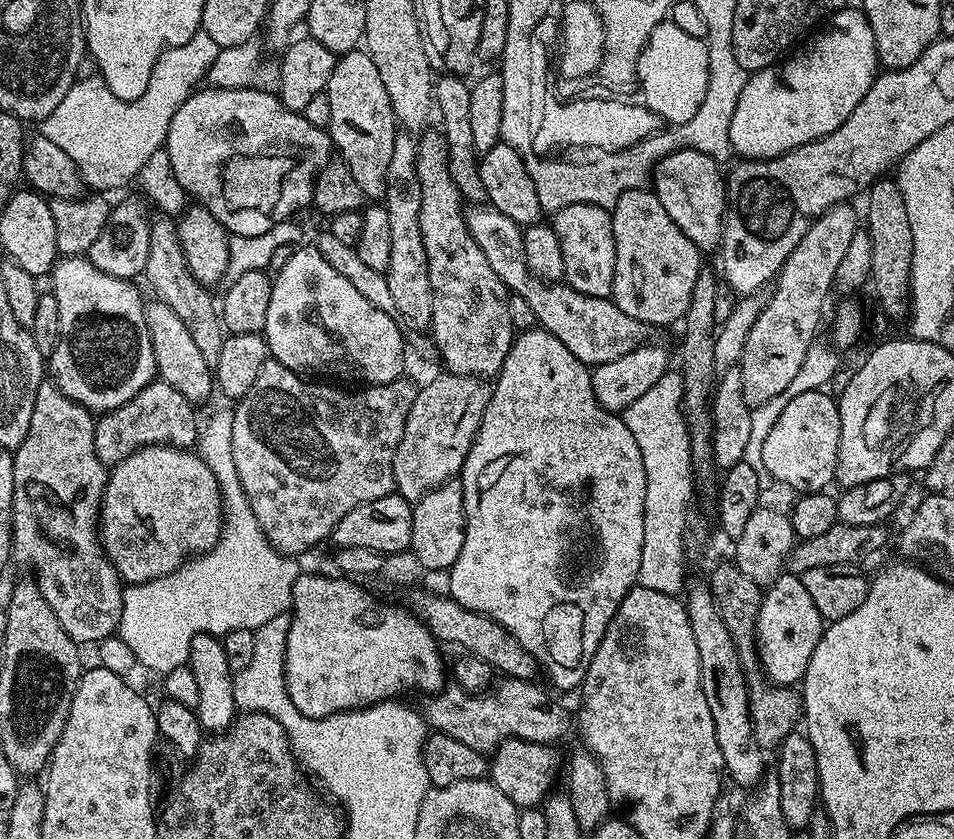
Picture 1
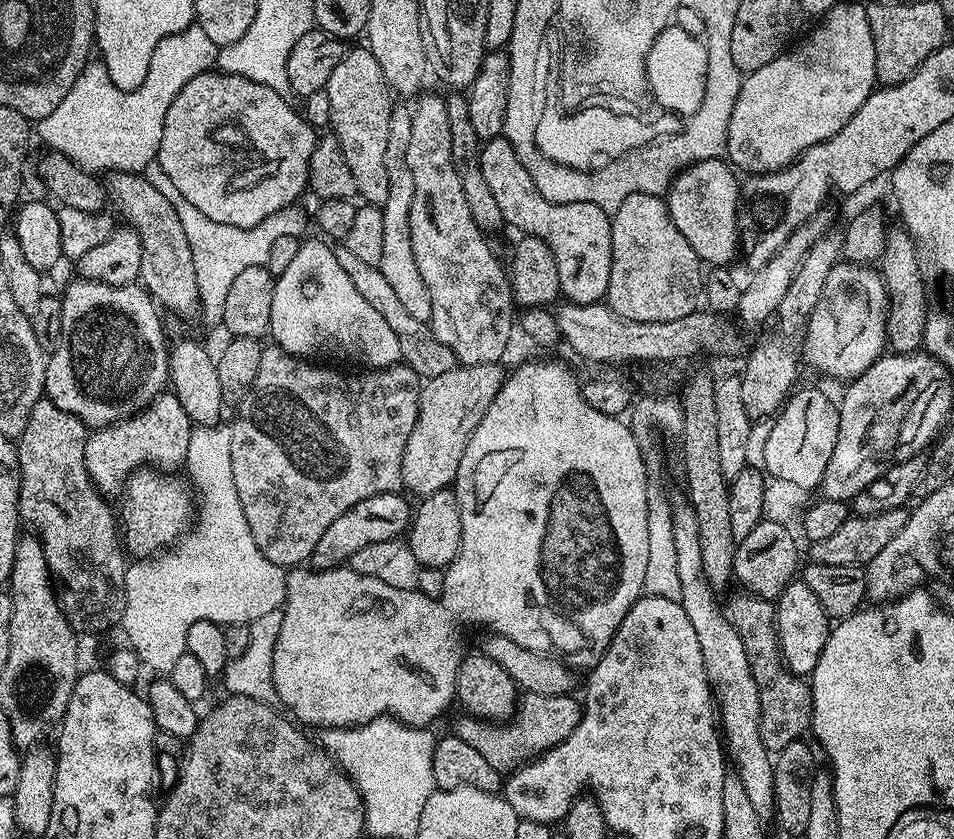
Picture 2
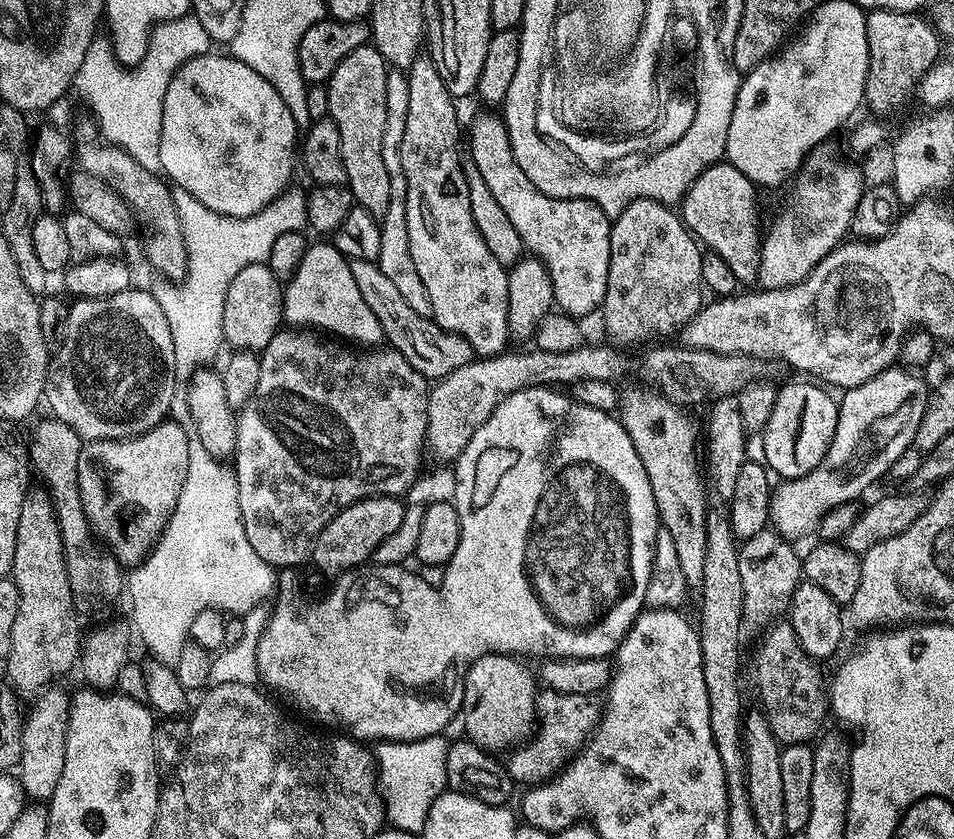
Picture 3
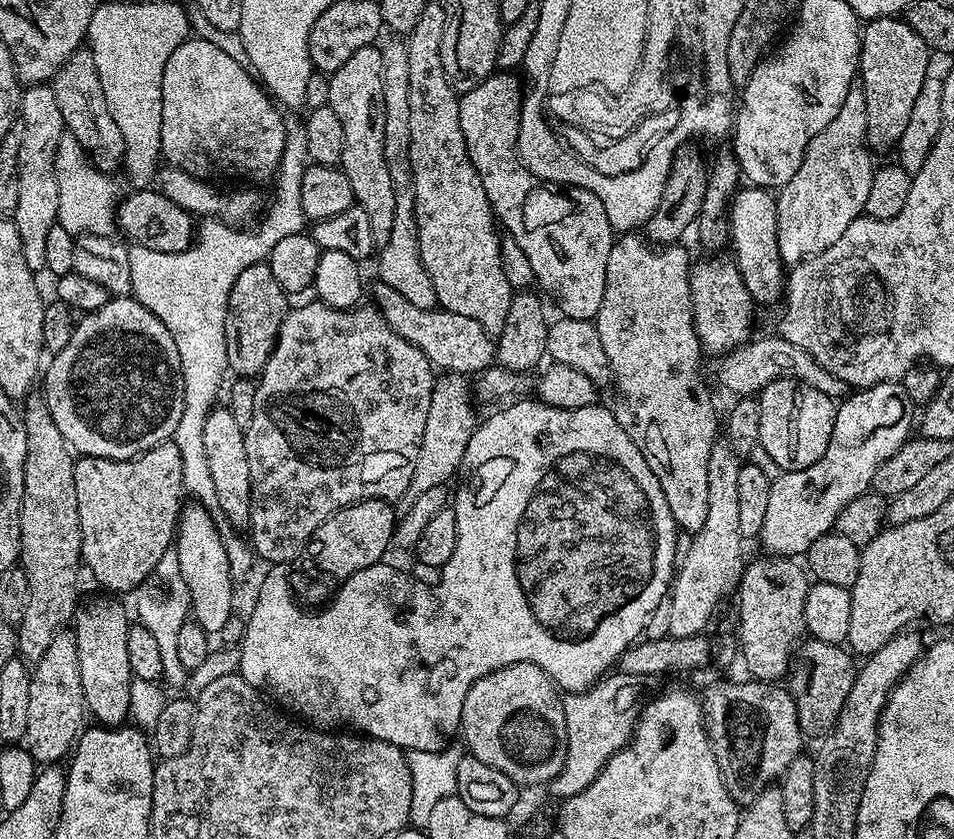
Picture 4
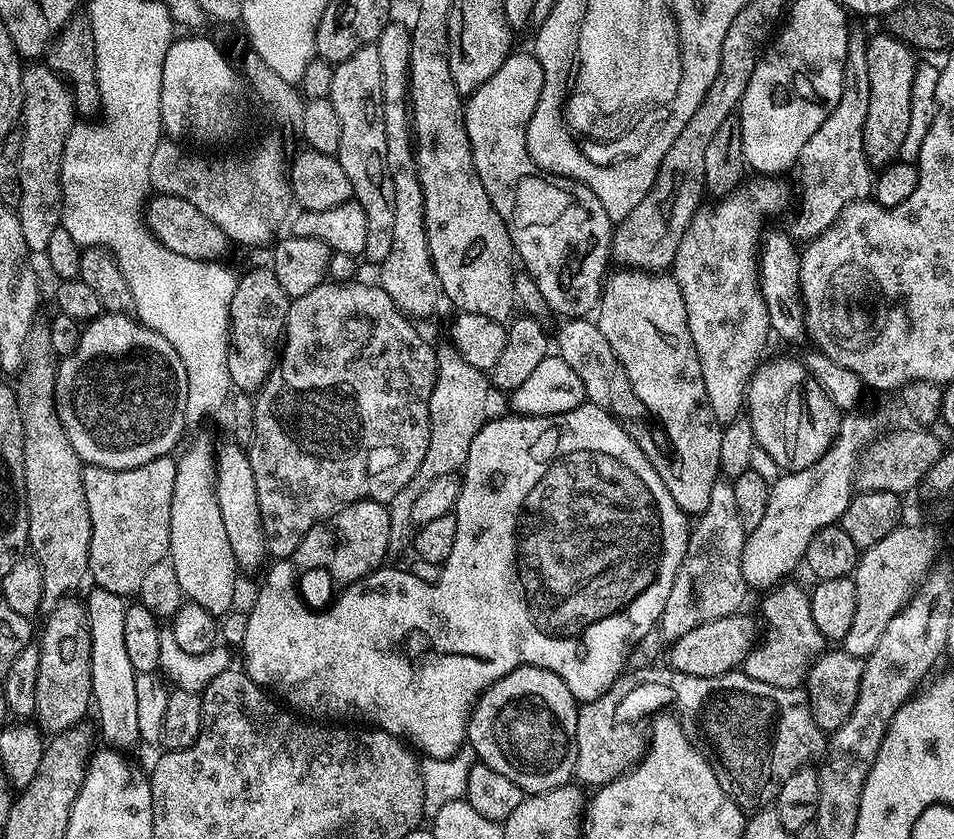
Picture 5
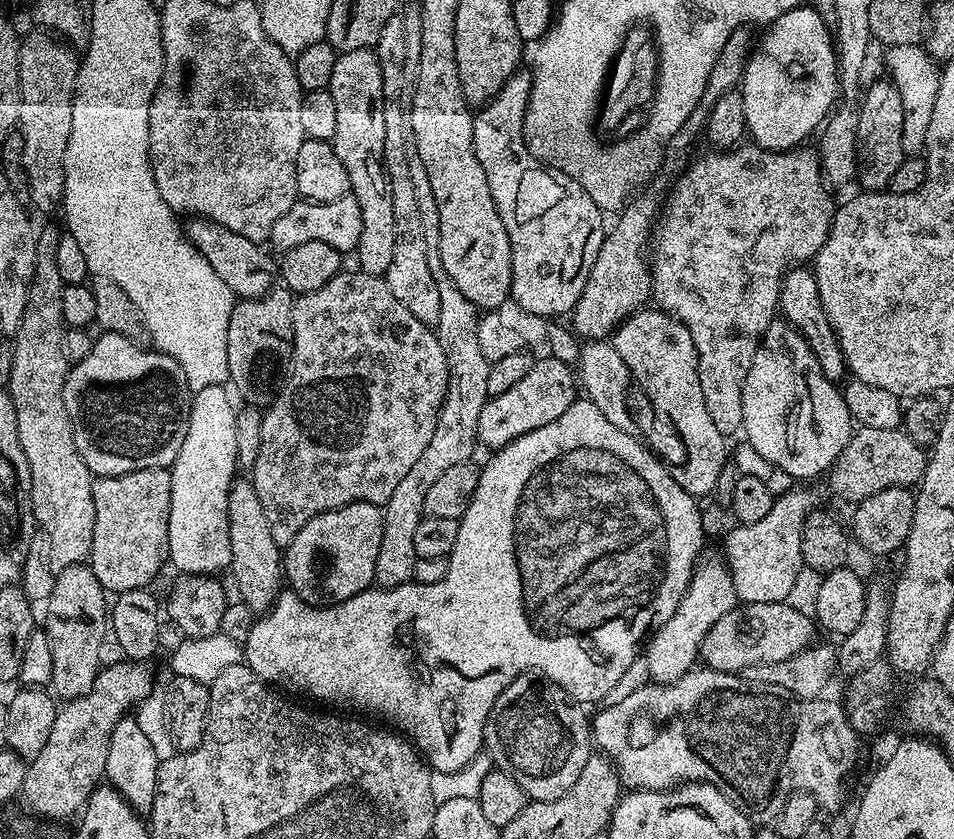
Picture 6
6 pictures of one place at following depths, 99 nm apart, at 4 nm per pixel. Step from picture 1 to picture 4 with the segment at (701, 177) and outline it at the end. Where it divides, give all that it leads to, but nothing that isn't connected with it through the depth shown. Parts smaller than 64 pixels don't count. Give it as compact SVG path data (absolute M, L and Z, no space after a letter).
M744 186L733 196L727 213L731 229L730 252L733 252L736 268L746 282L746 290L757 305L772 304L781 299L786 288L786 264L780 259L778 246L778 218L776 199L767 188Z

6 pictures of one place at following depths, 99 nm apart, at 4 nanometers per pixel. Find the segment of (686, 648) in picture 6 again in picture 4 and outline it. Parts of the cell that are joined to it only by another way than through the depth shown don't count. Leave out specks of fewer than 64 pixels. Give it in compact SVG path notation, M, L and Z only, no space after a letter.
M717 442L710 450L710 463L706 470L706 522L702 530L691 537L688 553L683 553L666 602L670 606L669 633L678 639L698 636L712 620L720 600L735 593L742 571L740 555L746 547L738 530L738 470L742 460L726 442Z

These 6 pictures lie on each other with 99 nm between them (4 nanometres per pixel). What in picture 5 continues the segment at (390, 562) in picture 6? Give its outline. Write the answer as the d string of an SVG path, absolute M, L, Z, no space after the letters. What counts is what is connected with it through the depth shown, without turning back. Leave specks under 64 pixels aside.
M446 342L436 348L436 385L430 394L430 446L414 478L410 478L410 482L406 482L406 486L402 486L402 490L398 490L398 494L394 494L394 498L386 505L390 514L389 553L395 554L411 545L414 535L412 511L418 494L422 494L422 490L426 490L426 486L430 486L434 478L442 478L442 474L451 472L459 473L463 469L470 442L474 442L478 430L482 430L490 416L488 392L490 393L489 377L482 370L470 366L470 362L462 358L454 343Z

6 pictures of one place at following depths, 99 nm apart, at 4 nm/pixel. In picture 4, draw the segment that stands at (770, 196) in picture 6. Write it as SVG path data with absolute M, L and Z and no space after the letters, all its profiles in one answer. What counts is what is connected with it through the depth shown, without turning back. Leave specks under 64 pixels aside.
M704 258L701 264L691 265L688 281L692 291L692 321L696 327L696 337L700 340L700 347L705 353L708 352L712 358L724 355L725 352L733 352L735 348L740 348L748 343L752 332L752 308L754 301L752 295L746 290L746 282L742 282L742 274L736 268L735 263L722 258Z

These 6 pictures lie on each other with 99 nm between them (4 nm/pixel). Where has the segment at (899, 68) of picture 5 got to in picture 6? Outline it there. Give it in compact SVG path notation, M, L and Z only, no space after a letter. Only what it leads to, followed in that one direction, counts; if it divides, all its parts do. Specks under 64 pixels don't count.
M891 79L876 80L867 85L860 105L858 134L856 135L856 175L859 187L865 192L883 192L889 187L898 171L898 166L906 158L902 146L904 133L904 107L902 94L893 86Z

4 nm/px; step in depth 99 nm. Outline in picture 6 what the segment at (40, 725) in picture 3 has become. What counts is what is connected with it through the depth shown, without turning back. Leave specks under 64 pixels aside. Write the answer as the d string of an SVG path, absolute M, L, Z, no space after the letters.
M82 563L56 572L54 590L46 608L48 617L42 620L42 627L50 638L50 654L54 654L50 688L61 701L67 702L85 696L100 673L104 639L107 641L110 636L110 600L91 567Z

